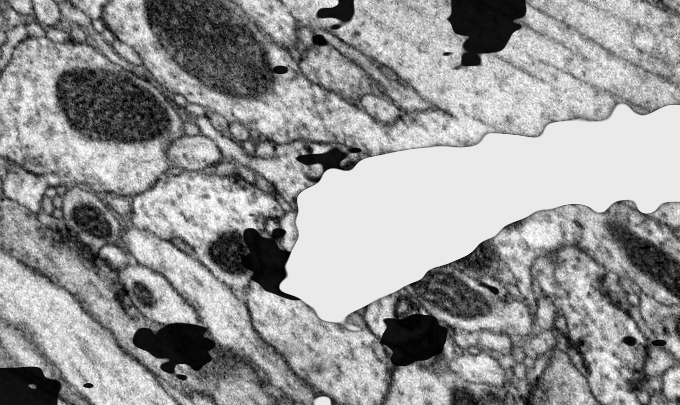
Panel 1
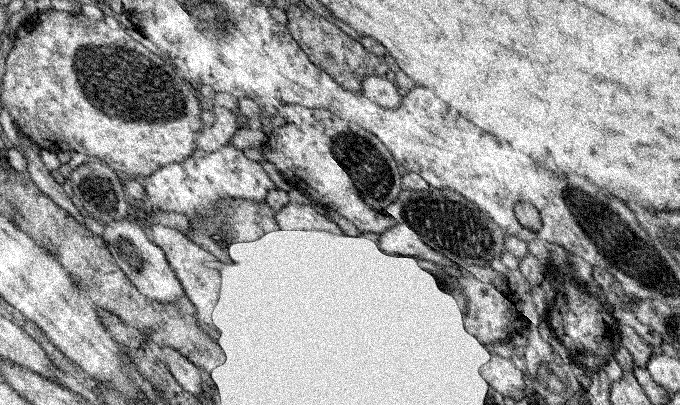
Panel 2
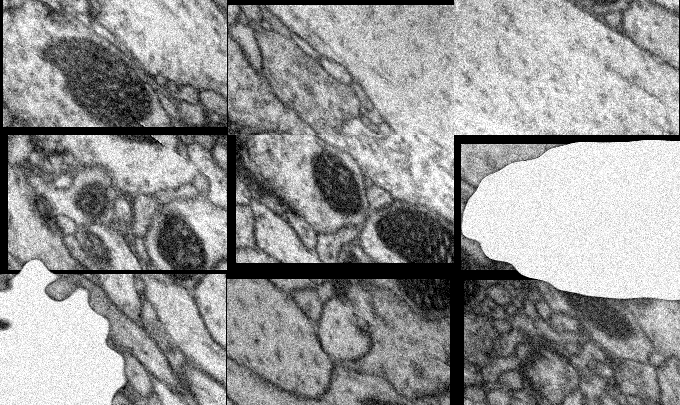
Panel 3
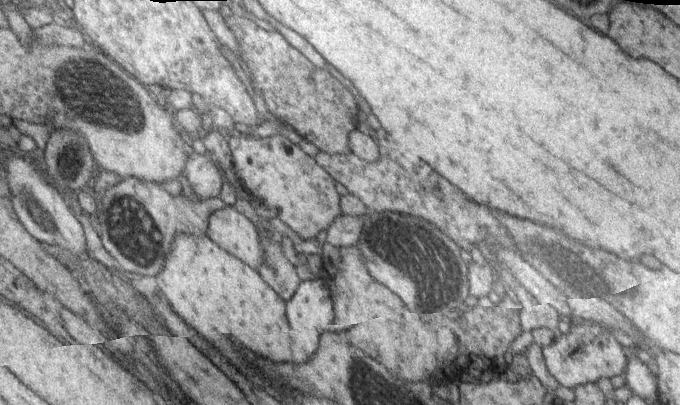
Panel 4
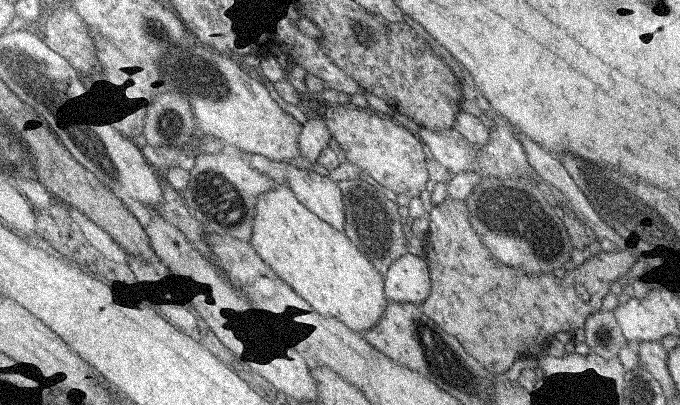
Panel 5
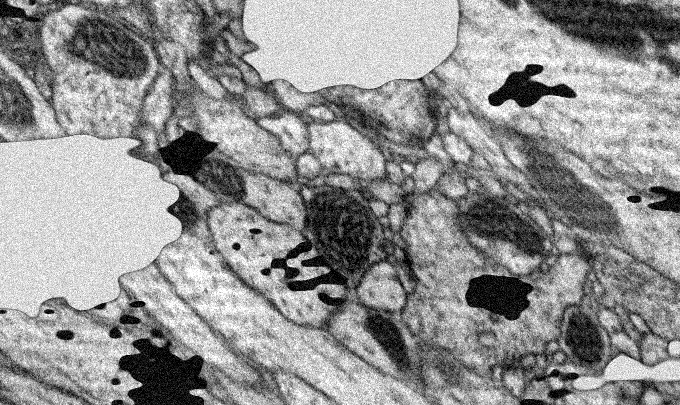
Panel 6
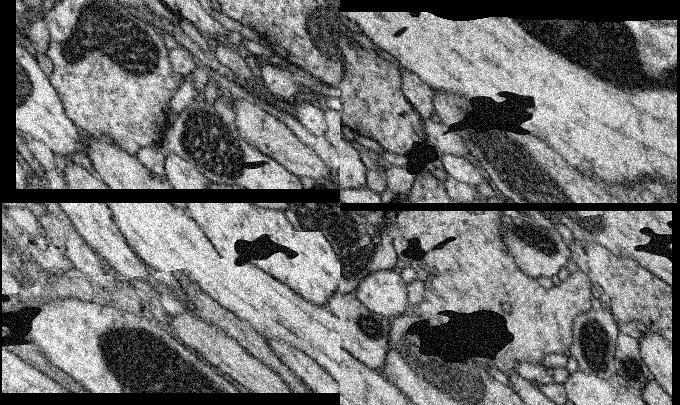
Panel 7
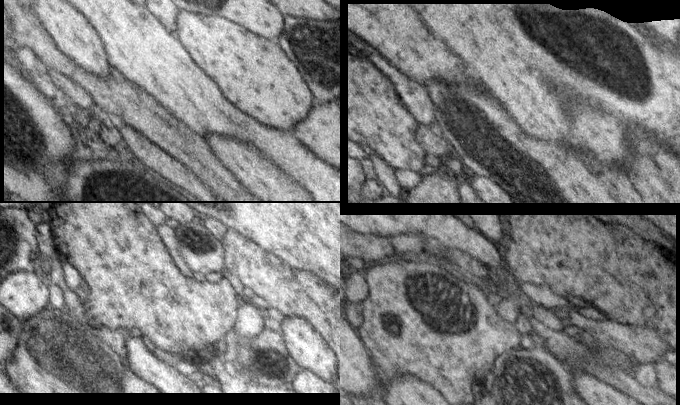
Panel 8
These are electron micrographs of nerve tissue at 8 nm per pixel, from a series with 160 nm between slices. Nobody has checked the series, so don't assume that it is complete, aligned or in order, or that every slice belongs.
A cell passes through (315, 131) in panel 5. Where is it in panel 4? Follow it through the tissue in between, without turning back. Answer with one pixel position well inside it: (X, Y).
(207, 181)

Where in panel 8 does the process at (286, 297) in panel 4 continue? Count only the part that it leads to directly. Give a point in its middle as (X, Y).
(331, 56)

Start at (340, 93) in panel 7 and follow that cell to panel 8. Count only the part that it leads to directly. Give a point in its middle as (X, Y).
(554, 244)

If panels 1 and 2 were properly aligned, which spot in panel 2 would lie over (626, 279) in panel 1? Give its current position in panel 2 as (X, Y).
(607, 266)

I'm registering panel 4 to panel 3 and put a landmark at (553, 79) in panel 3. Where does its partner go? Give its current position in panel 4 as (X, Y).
(543, 85)

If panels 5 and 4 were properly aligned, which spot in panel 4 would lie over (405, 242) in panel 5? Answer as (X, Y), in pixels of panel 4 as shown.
(311, 274)

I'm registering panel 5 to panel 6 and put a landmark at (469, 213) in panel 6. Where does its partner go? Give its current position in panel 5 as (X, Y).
(502, 207)

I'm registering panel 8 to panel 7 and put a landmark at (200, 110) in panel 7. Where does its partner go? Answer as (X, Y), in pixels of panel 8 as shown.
(515, 368)

